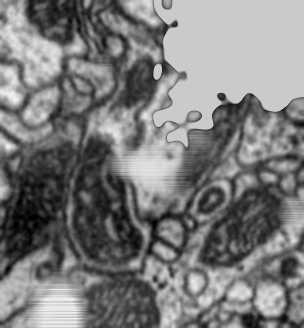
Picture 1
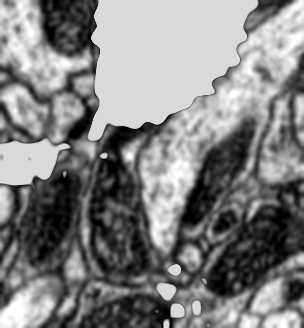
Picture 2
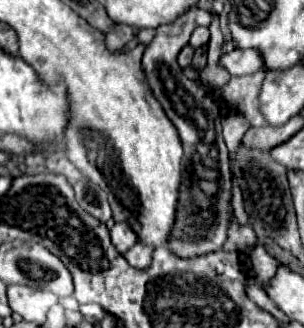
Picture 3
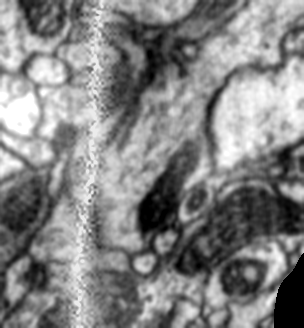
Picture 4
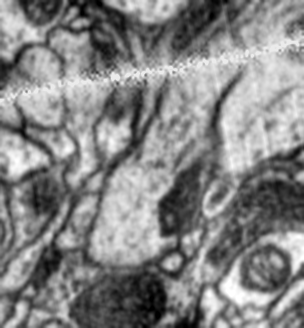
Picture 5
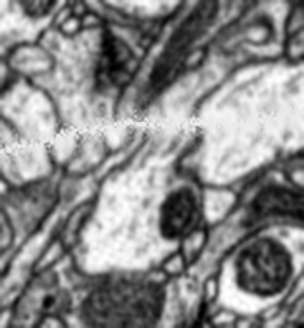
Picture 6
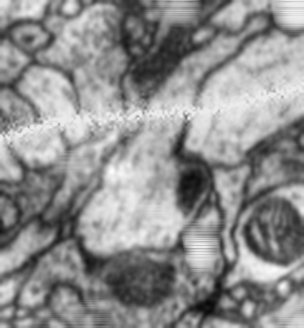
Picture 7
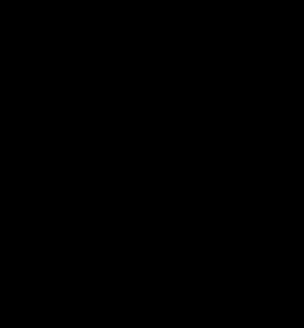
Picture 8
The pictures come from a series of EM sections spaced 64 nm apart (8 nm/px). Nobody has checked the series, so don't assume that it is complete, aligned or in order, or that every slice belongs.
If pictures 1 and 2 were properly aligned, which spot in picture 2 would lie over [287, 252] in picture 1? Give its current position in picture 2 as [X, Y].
[299, 277]

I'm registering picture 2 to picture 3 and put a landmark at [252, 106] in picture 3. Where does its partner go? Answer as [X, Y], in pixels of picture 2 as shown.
[66, 126]

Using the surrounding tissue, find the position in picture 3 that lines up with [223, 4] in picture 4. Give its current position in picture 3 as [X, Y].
[75, 0]

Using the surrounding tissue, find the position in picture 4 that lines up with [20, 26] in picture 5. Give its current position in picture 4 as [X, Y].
[23, 33]

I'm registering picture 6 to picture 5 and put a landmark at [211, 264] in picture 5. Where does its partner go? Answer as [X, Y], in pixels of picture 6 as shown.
[212, 265]

